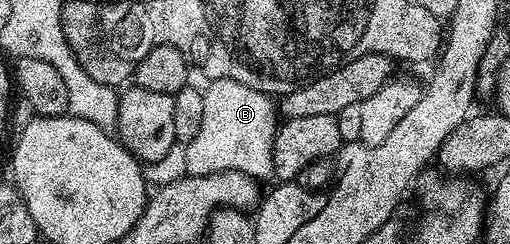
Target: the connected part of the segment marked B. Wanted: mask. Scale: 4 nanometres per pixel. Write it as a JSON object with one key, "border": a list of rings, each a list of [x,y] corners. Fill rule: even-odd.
{"border":[[[211,80],[204,85],[203,126],[192,142],[185,145],[187,173],[190,176],[206,176],[216,172],[235,170],[265,182],[273,176],[273,143],[279,127],[279,112],[275,100],[268,92],[260,92],[243,82],[234,80]]]}

